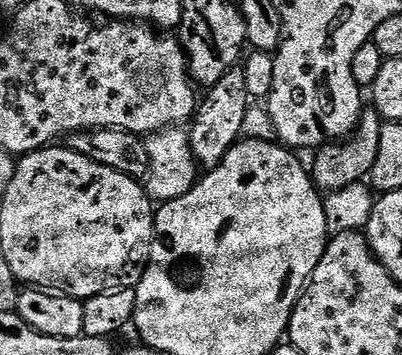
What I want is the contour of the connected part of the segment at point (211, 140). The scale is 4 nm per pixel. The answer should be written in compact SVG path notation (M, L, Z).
M244 66L231 68L214 87L204 92L203 98L197 104L197 113L188 128L189 144L193 150L193 157L201 169L217 167L227 157L227 153L242 138L243 121L247 117L251 100L247 93L247 77Z

